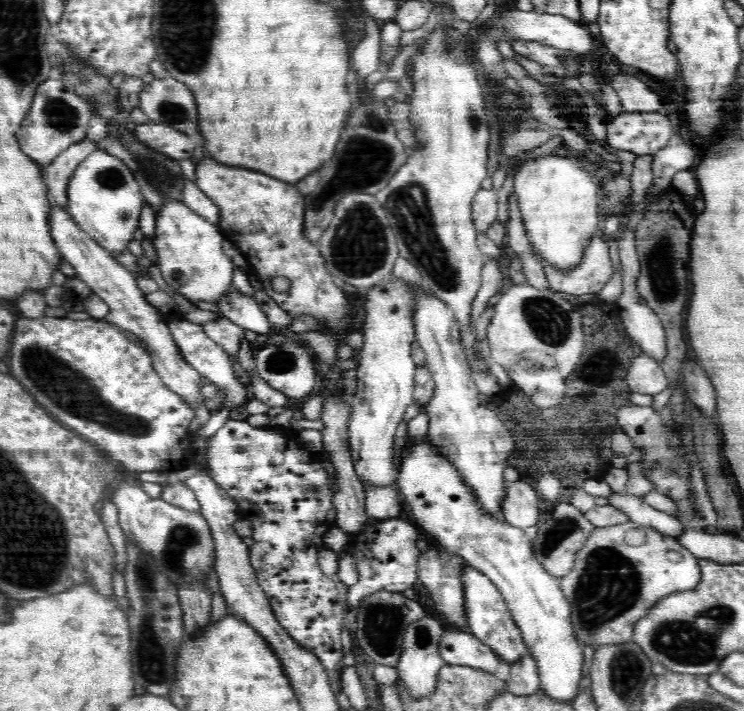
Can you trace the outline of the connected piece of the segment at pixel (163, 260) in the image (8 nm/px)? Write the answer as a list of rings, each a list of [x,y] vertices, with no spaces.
[[[181,200],[166,204],[156,215],[152,242],[159,260],[160,274],[167,286],[189,301],[220,304],[234,290],[232,276],[235,264],[223,253],[224,240],[217,223],[208,222]]]

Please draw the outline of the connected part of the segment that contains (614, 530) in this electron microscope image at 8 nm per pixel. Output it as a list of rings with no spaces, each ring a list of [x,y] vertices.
[[[634,522],[595,528],[584,546],[578,551],[574,568],[561,577],[561,589],[570,603],[570,618],[573,623],[574,634],[577,635],[581,646],[591,646],[594,650],[602,645],[615,645],[630,641],[634,626],[658,602],[674,593],[693,592],[702,580],[702,571],[698,557],[684,548],[676,538],[664,536],[651,527],[641,527],[646,533],[643,544],[631,546],[626,542],[625,535],[635,529]]]

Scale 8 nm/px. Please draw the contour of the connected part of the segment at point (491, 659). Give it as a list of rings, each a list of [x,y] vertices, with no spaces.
[[[446,628],[442,635],[439,651],[448,665],[463,665],[495,673],[503,660],[495,656],[472,633],[464,634]]]

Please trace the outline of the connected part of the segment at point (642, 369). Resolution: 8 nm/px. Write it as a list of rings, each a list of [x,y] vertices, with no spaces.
[[[645,352],[632,360],[625,379],[632,392],[652,396],[666,390],[669,384],[660,363]]]

